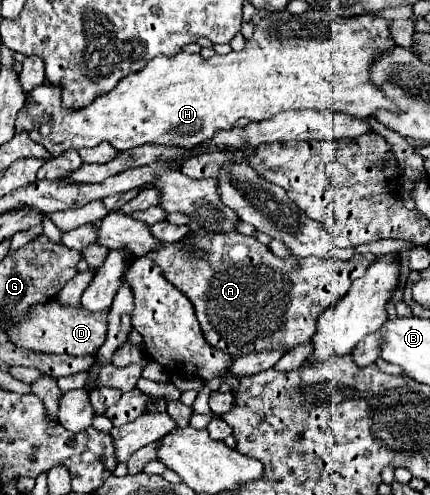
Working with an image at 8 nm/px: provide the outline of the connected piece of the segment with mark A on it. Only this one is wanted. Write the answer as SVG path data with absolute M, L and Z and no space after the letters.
M204 230L190 232L194 248L206 252L206 258L194 260L194 256L182 254L178 244L162 244L158 252L150 252L150 256L160 268L170 284L174 284L196 308L196 316L204 338L210 346L226 352L232 358L250 352L264 350L292 350L304 342L308 342L316 332L318 316L328 307L327 296L334 296L334 304L348 292L352 282L366 274L370 264L374 264L374 254L356 254L350 260L338 258L278 258L268 246L260 244L252 236L244 236L238 232L226 234L210 234Z

